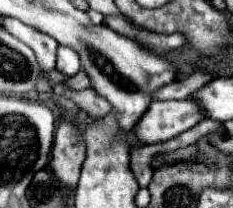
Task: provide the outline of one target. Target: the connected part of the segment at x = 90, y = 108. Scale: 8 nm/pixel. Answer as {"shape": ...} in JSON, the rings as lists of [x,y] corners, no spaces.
{"shape":[[[56,84],[54,86],[54,92],[56,94],[62,94],[62,96],[66,96],[66,98],[70,98],[82,112],[86,112],[92,120],[96,118],[96,120],[102,120],[102,118],[106,118],[110,112],[112,112],[112,106],[104,100],[104,98],[100,98],[94,90],[80,90],[80,92],[68,92],[62,84]]]}

